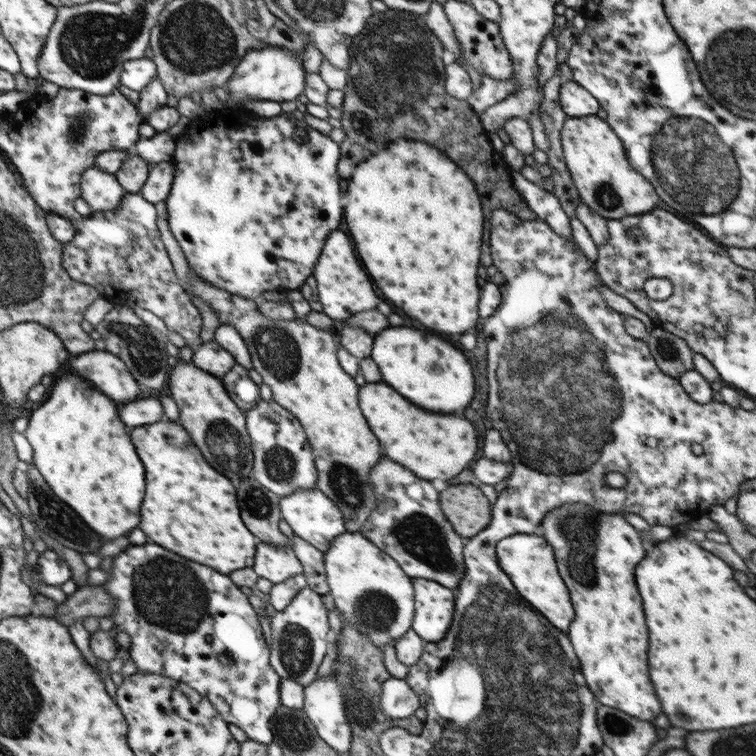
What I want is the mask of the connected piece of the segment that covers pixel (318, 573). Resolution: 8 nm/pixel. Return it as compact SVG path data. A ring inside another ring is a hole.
M296 535L291 538L290 542L296 556L302 563L307 586L320 596L329 594L325 571L325 553Z

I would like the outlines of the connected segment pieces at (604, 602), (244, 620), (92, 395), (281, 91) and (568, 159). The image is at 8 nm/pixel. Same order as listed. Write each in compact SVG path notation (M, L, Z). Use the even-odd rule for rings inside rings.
M583 502L553 508L540 525L544 528L544 538L554 549L570 598L574 598L576 618L570 624L568 636L580 658L588 688L599 704L642 718L642 721L654 720L662 712L662 706L648 674L648 628L634 578L634 566L646 554L640 534L636 534L623 514L595 512ZM630 540L632 556L628 556Z
M156 544L128 546L126 550L114 556L113 567L110 572L111 576L109 576L108 582L102 585L102 588L106 590L106 594L110 594L110 598L112 598L112 602L114 602L114 610L112 610L112 615L108 615L108 618L114 620L114 629L127 633L131 638L129 654L131 660L136 665L136 669L143 673L163 674L174 680L185 682L186 685L191 686L202 696L205 696L220 713L223 720L226 720L229 724L240 727L240 729L246 733L248 739L256 740L260 742L260 744L269 745L273 741L272 730L270 730L269 725L270 719L272 719L272 716L274 716L274 713L281 705L279 684L282 678L274 671L274 668L272 668L270 664L270 649L266 644L260 626L259 616L250 605L248 596L244 595L240 588L236 586L228 576L218 574L216 570L212 570L212 568L208 568L208 566L200 566L200 564L196 564L196 562L188 562L186 558L180 558L178 554L172 554L172 552L168 552L168 550L164 550L164 548L156 546ZM220 654L228 654L228 656L233 659L232 665L222 666L220 661L218 661Z
M74 373L64 374L60 376L56 382L50 387L43 404L32 411L29 417L29 423L27 429L23 432L24 436L31 444L33 463L35 467L40 471L40 474L44 477L44 480L49 484L49 488L52 488L52 492L62 498L66 504L70 504L78 514L80 518L94 530L98 532L100 536L104 536L106 540L114 540L114 538L120 538L120 536L126 536L130 530L134 530L138 524L140 524L140 504L142 504L142 498L144 498L144 466L134 450L134 444L130 442L130 434L126 430L126 424L122 422L120 414L118 414L118 406L108 398L104 396L102 392L98 391L94 386L90 386L90 382L82 380L80 376Z
M266 45L264 48L248 51L242 57L227 85L230 94L228 102L230 104L229 107L226 105L226 108L236 112L243 108L243 102L247 100L271 100L277 103L284 103L285 100L297 99L304 92L304 64L302 63L302 58L295 55L292 51L284 47Z
M597 115L568 117L563 125L561 144L564 162L581 202L596 214L616 220L647 213L660 202L652 184L630 166L620 138Z

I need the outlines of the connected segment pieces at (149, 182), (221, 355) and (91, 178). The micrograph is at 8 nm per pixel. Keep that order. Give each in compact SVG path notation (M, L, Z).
M166 162L150 163L146 183L140 194L152 204L166 200L172 187L175 176L175 165Z
M214 340L202 343L200 349L194 352L192 362L219 379L237 363L236 359Z
M95 165L83 177L83 199L93 212L113 211L123 198L123 187L115 175L108 174Z

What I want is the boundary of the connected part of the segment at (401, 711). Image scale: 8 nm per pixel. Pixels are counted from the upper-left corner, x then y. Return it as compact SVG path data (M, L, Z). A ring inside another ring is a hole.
M390 677L382 683L380 706L388 719L403 724L421 705L405 679Z

